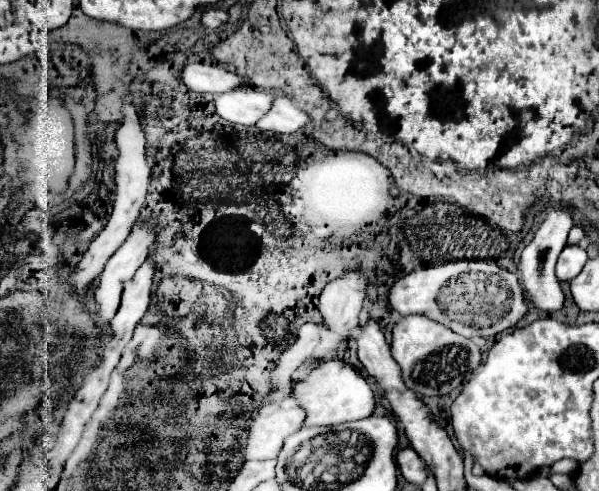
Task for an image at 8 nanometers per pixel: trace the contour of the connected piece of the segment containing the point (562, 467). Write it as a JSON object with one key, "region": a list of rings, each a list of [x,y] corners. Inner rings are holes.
{"region":[[[561,459],[561,461],[553,463],[551,471],[553,473],[573,473],[577,467],[579,467],[579,461],[575,461],[575,459]]]}

